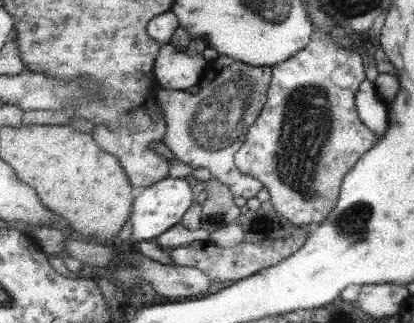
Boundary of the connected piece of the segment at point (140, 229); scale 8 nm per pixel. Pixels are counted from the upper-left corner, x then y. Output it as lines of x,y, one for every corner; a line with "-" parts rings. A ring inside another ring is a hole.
165,178
140,191
136,201
133,202
133,216
130,218
133,224
131,236
134,237
134,241
150,241
151,238
167,233
181,220
181,216
188,212
191,202
193,202
193,192
191,192
191,186
183,178

